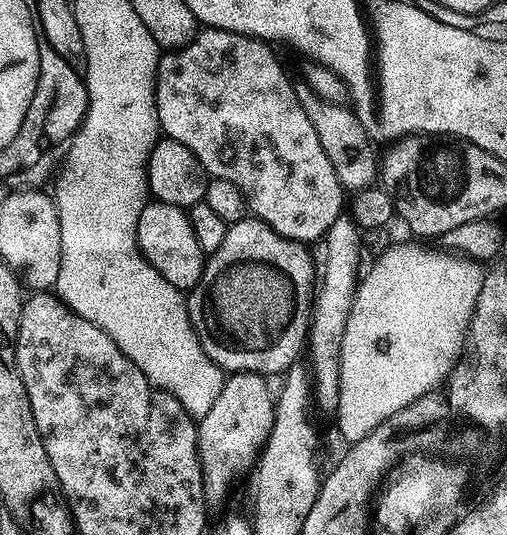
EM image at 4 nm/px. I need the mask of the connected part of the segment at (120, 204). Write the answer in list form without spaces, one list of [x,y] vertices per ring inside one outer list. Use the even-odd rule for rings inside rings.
[[[128,31],[126,33],[114,33],[114,35],[104,35],[102,63],[86,63],[86,67],[82,70],[82,76],[88,86],[88,113],[80,122],[80,128],[76,130],[67,146],[67,149],[69,148],[68,154],[64,157],[64,166],[60,169],[60,178],[56,181],[56,193],[54,192],[56,210],[60,212],[60,234],[62,235],[62,259],[60,260],[60,270],[54,286],[54,293],[79,317],[94,323],[102,331],[106,331],[106,335],[110,335],[110,339],[114,339],[114,343],[118,343],[120,350],[136,364],[138,371],[142,371],[142,375],[146,375],[146,379],[152,386],[174,394],[186,407],[189,415],[199,419],[206,415],[206,411],[210,411],[210,407],[214,407],[214,399],[218,399],[218,391],[222,391],[224,386],[225,370],[221,369],[219,365],[215,365],[210,359],[210,355],[206,355],[206,351],[192,326],[185,294],[178,287],[174,287],[174,283],[166,283],[166,279],[162,279],[162,275],[158,275],[158,271],[154,271],[154,267],[150,267],[150,263],[140,254],[140,248],[136,245],[138,215],[142,215],[142,207],[150,197],[148,172],[146,170],[148,152],[156,144],[158,134],[161,132],[158,111],[156,110],[156,69],[160,66],[161,56],[160,44],[156,42],[154,35],[150,35],[150,31],[145,31],[145,33],[128,33]]]

